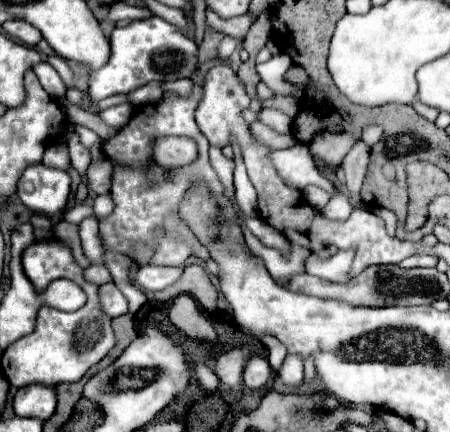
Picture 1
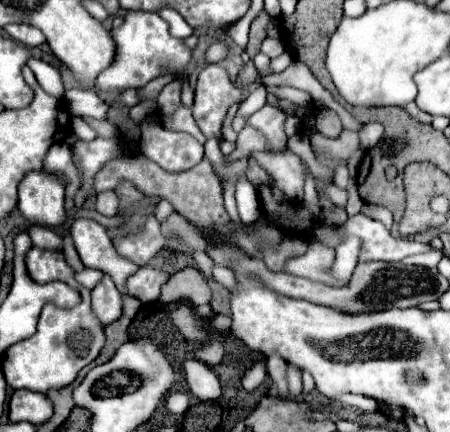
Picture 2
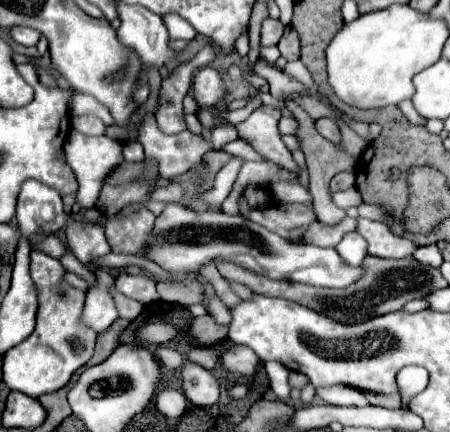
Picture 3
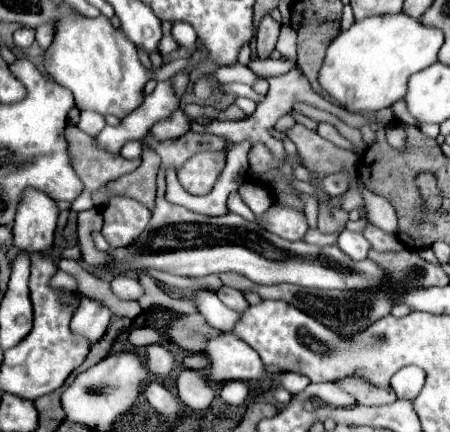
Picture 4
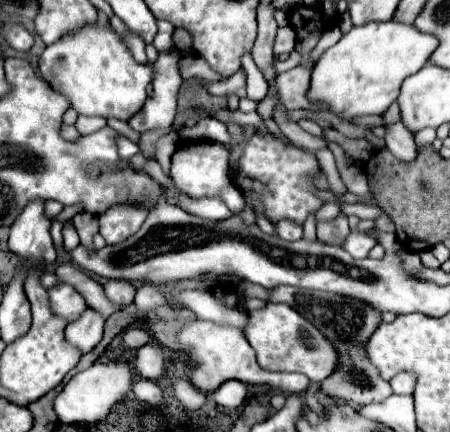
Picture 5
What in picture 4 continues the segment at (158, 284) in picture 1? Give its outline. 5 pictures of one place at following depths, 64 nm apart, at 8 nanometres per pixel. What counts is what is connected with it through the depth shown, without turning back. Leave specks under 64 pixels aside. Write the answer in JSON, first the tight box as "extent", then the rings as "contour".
{"extent":[110,276,142,300],"contour":[[[116,276],[110,288],[120,300],[138,300],[142,296],[142,286],[134,276]]]}

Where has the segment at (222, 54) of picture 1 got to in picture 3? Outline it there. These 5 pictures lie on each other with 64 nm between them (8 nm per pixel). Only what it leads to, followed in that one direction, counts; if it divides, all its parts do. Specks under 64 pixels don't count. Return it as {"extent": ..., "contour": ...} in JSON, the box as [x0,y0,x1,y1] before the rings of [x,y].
{"extent":[156,46,218,134],"contour":[[[206,46],[190,62],[180,64],[166,80],[162,80],[162,104],[156,112],[156,122],[164,134],[180,134],[186,130],[182,100],[190,90],[192,72],[196,66],[206,66],[216,54],[218,50],[214,46]]]}

